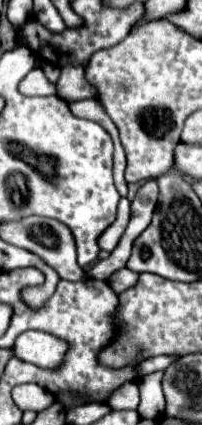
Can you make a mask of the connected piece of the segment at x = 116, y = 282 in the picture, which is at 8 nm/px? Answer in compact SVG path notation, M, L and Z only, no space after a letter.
M123 267L121 271L115 271L115 273L109 277L107 283L111 285L111 289L113 289L115 293L121 293L121 291L133 287L133 285L137 283L137 279L139 279L139 273L135 273L135 271Z

